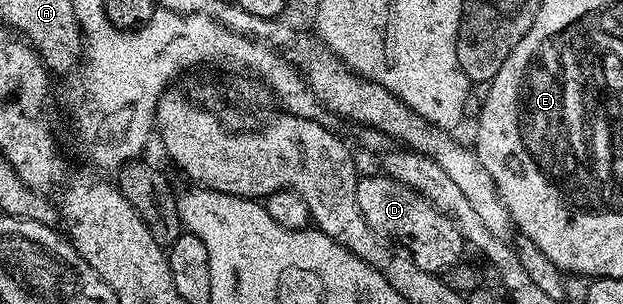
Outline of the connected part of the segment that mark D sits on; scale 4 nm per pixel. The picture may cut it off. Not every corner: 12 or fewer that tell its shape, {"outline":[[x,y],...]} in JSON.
{"outline":[[387,174],[357,180],[367,225],[445,273],[467,244],[457,226]]}

